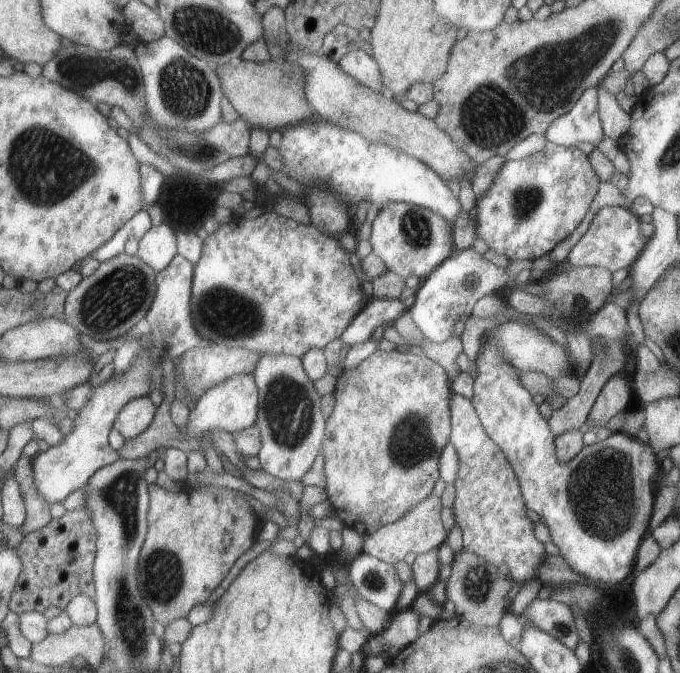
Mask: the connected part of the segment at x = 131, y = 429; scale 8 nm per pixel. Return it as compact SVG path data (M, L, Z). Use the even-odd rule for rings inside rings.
M149 396L134 398L120 410L114 420L116 429L125 439L136 438L148 430L156 416L157 406Z

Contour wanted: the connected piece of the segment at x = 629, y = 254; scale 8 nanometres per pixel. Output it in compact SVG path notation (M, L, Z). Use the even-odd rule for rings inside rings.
M627 206L601 207L594 215L592 223L582 238L571 249L563 263L552 267L551 271L564 266L588 267L598 266L611 273L622 268L630 269L634 260L640 256L648 239L640 232L640 219Z

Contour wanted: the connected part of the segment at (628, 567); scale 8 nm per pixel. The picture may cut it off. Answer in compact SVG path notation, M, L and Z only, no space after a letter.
M483 334L476 359L476 378L473 383L474 408L480 417L486 434L504 451L520 484L520 492L528 509L534 510L549 528L551 541L558 546L560 556L568 566L586 578L590 586L596 582L610 584L622 582L635 571L635 560L642 539L649 530L649 522L654 508L656 492L652 484L652 474L660 466L656 464L655 452L650 442L624 433L611 436L592 445L583 445L582 450L570 462L560 462L556 458L555 436L550 430L532 394L520 380L516 366L504 358L500 348Z

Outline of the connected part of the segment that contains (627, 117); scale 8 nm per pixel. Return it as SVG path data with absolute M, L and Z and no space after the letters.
M598 86L598 112L604 136L622 140L631 125L631 113L626 113L618 104L616 95Z

